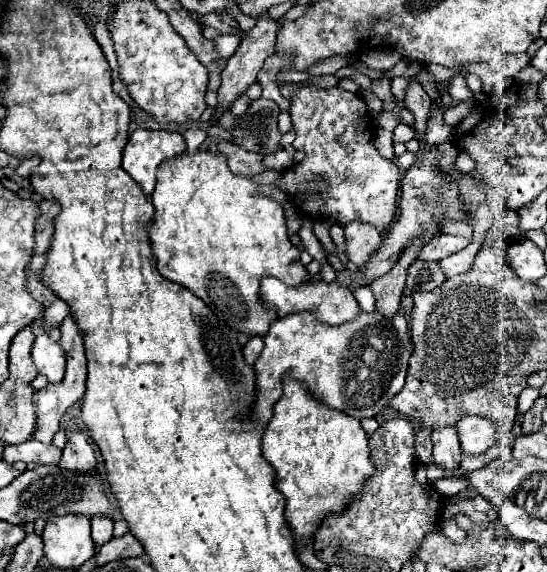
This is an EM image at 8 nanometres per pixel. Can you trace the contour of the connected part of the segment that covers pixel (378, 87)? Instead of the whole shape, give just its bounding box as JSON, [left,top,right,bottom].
[371,79,397,111]

